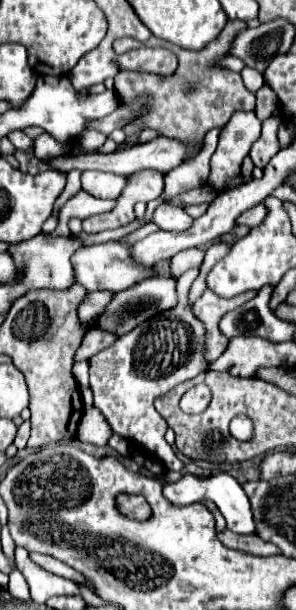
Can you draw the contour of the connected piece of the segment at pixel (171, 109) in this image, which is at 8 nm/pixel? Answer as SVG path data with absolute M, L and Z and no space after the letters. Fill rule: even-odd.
M227 20L223 32L211 44L207 44L207 48L201 48L201 50L183 50L183 48L179 48L171 42L159 40L155 36L149 38L147 42L139 42L133 38L115 40L115 44L113 44L115 52L127 52L127 50L141 48L141 46L163 46L163 48L175 52L179 58L179 66L171 76L159 76L159 74L149 74L149 72L131 72L131 70L121 70L115 76L115 90L119 92L121 102L129 102L145 92L153 96L151 112L143 114L141 118L137 118L129 126L125 126L127 136L141 128L155 128L161 136L167 136L167 138L175 138L175 140L183 140L183 142L199 142L205 138L205 134L213 126L223 128L229 122L233 112L237 112L237 110L251 112L255 108L255 94L245 88L241 76L231 70L221 70L221 68L211 66L215 60L225 58L229 54L233 38L243 28L247 28L245 22ZM187 86L191 86L189 94L185 92Z

